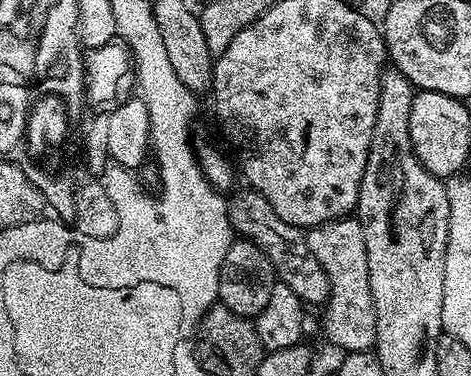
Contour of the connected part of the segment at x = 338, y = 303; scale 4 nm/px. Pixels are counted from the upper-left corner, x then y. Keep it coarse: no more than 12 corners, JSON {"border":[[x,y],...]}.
{"border":[[361,223],[306,233],[323,264],[325,334],[341,352],[374,349],[375,304]]}

